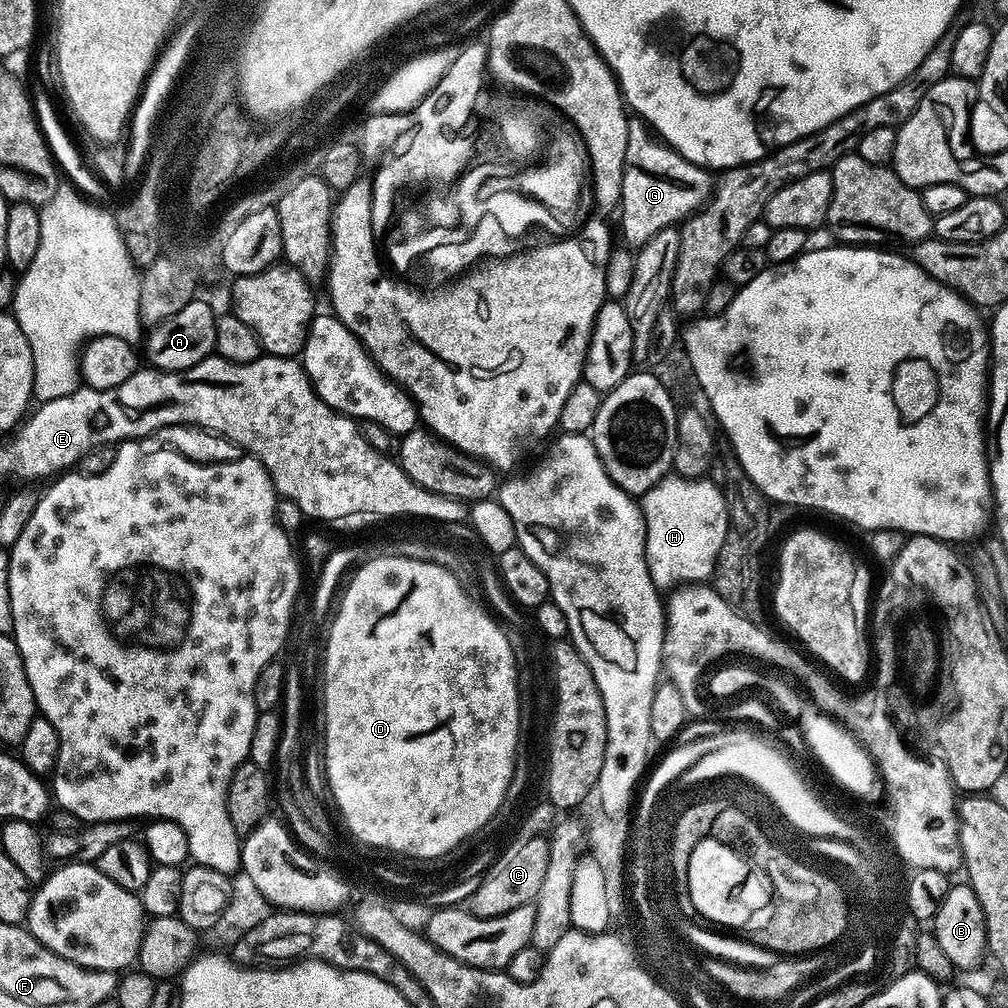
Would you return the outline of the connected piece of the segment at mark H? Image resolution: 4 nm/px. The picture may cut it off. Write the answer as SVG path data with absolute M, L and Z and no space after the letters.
M669 474L644 493L639 501L646 526L646 562L657 589L676 590L681 586L696 586L715 573L720 551L728 537L728 500L725 493L720 493L710 481L708 478L686 480Z

